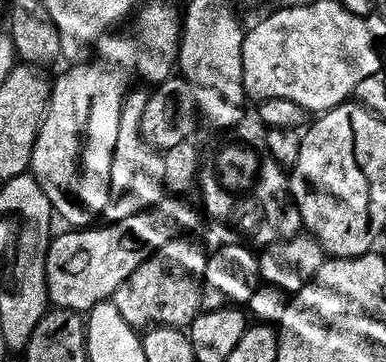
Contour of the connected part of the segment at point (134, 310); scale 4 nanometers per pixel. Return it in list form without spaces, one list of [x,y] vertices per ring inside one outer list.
[[[177,238],[166,242],[154,255],[146,258],[110,298],[118,306],[118,314],[137,330],[149,326],[187,329],[202,311],[204,275],[209,253],[192,238]]]

